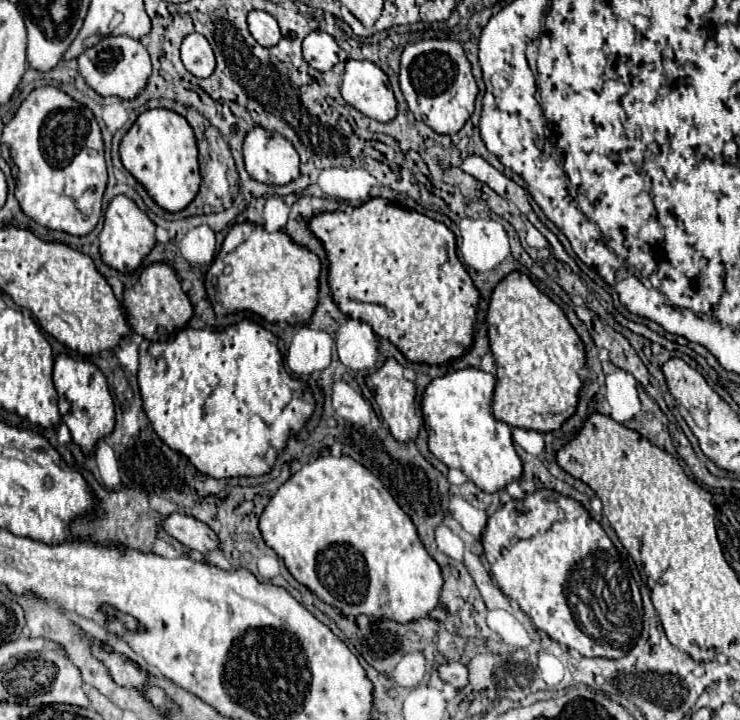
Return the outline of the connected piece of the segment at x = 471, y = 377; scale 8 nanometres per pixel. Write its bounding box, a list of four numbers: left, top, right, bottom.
[423,368,521,492]

